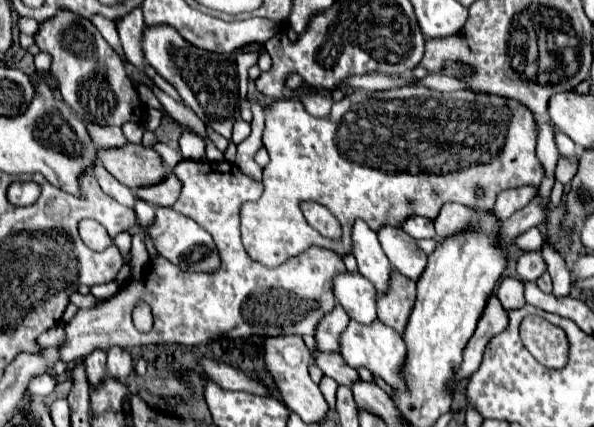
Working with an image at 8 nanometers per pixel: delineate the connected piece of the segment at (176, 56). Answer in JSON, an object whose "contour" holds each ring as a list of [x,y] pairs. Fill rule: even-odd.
{"contour":[[[154,26],[144,28],[144,56],[148,64],[166,80],[170,82],[178,94],[182,96],[184,104],[190,106],[196,116],[212,130],[222,134],[230,140],[232,136],[232,124],[236,118],[240,118],[240,104],[246,100],[246,82],[248,82],[248,68],[258,62],[258,68],[262,72],[268,72],[272,66],[270,56],[264,52],[260,56],[260,50],[256,52],[232,52],[232,54],[216,54],[206,52],[190,42],[186,42],[174,28],[170,26]],[[260,56],[260,60],[258,60]]]}

